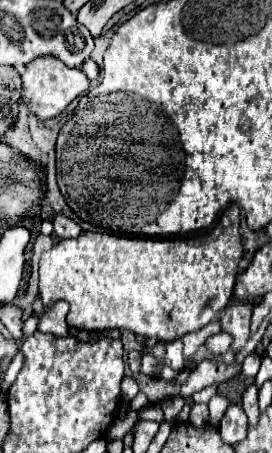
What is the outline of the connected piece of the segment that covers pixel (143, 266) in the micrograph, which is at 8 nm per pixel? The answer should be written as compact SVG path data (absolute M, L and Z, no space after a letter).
M230 206L224 210L220 224L200 240L192 238L152 238L120 236L102 232L82 232L78 238L60 240L40 258L40 298L42 302L66 300L70 304L68 326L78 330L130 330L144 338L172 342L188 332L200 330L220 316L234 296L238 276L238 260L242 256L240 210Z

